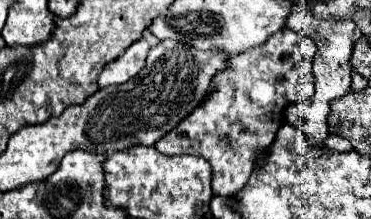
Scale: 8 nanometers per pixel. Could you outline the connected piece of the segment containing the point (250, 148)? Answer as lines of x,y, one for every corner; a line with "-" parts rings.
285,29
267,43
227,59
227,67
211,79
211,93
195,107
179,125
155,143
163,155
199,155
209,161
213,169
213,193
231,197
247,181
253,171
253,159
259,151
269,147
283,125
283,111
313,95
311,61
307,59
307,37

